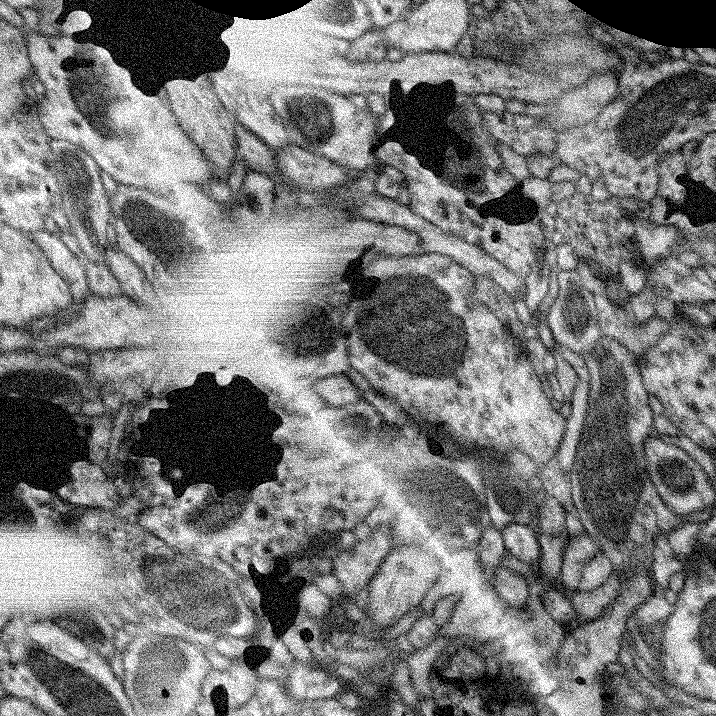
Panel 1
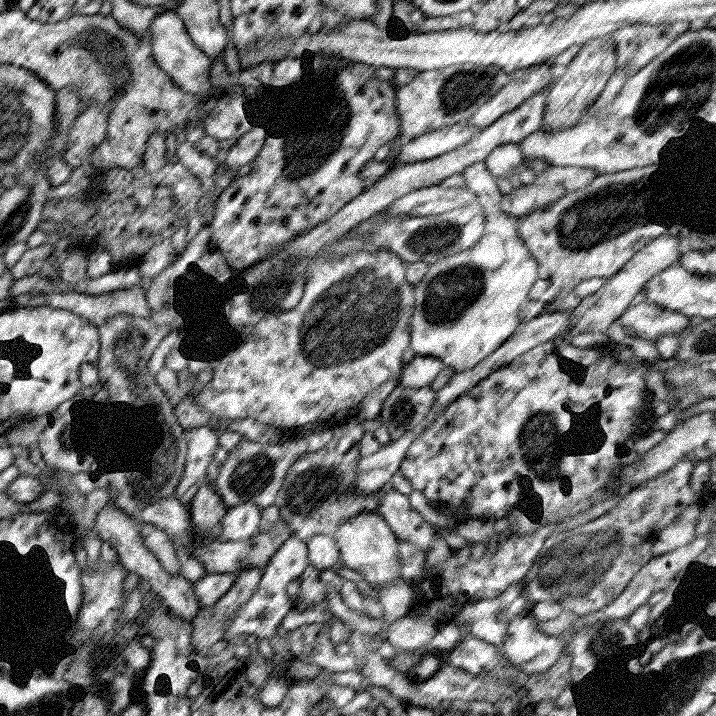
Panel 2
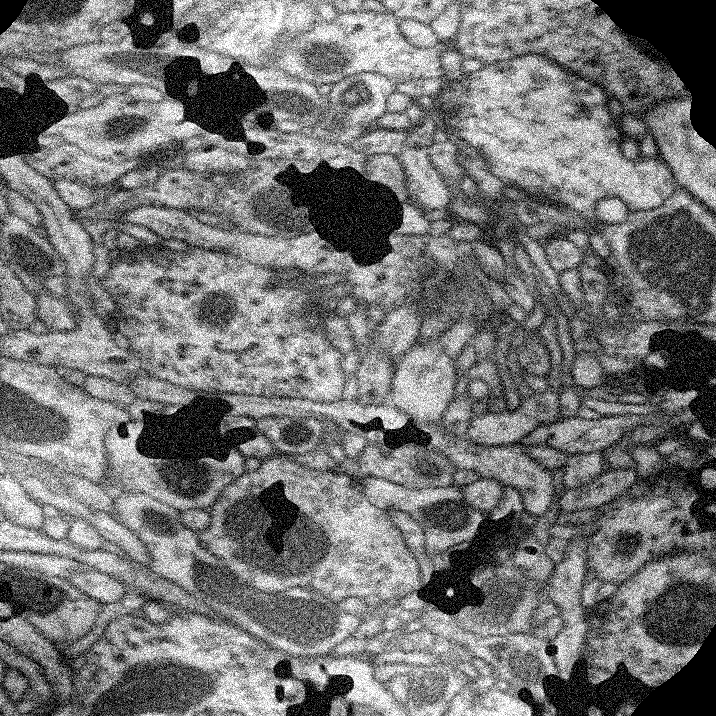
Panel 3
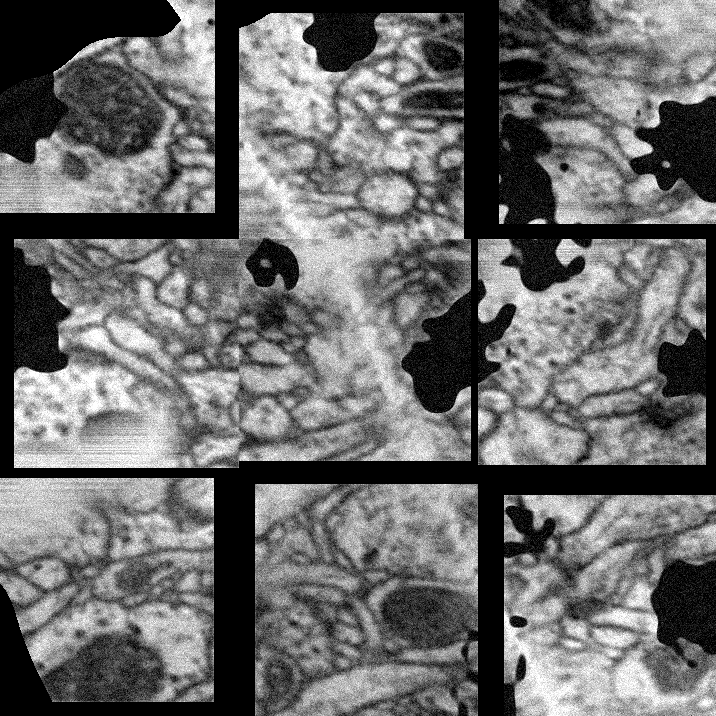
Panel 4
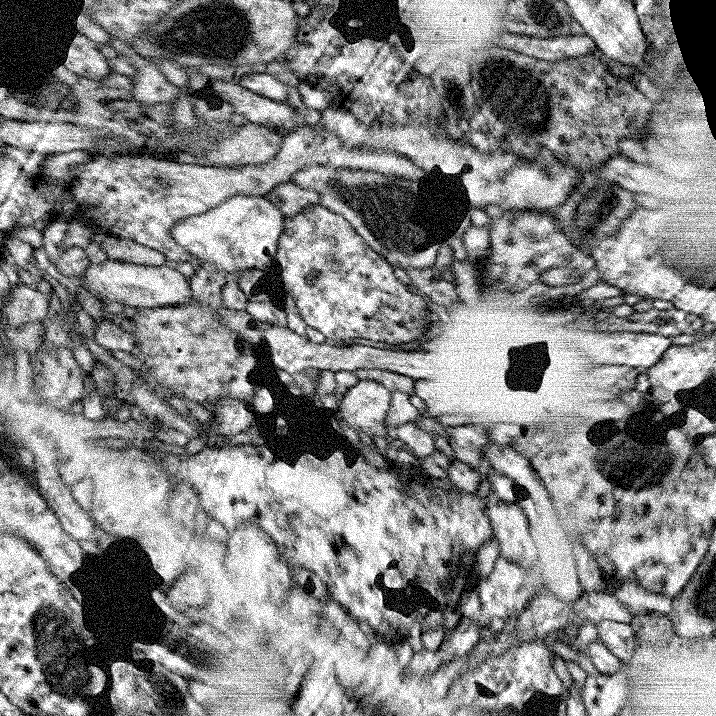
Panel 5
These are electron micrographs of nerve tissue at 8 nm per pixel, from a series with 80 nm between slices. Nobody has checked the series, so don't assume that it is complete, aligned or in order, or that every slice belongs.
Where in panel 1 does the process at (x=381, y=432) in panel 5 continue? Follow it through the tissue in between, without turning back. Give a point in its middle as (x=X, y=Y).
(x=405, y=576)

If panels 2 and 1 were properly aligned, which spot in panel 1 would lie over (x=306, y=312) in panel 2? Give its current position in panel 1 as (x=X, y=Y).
(x=458, y=315)

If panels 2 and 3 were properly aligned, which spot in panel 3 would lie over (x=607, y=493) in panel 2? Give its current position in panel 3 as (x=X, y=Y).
(x=210, y=232)

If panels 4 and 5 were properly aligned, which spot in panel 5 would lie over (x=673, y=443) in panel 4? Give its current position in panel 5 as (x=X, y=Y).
(x=79, y=193)

